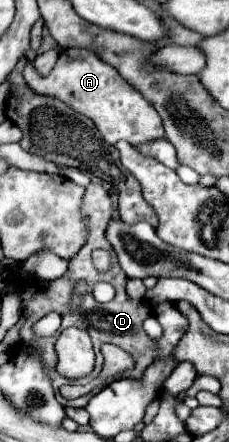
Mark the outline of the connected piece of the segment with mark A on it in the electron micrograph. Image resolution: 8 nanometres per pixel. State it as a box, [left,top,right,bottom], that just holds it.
[23,49,165,145]

